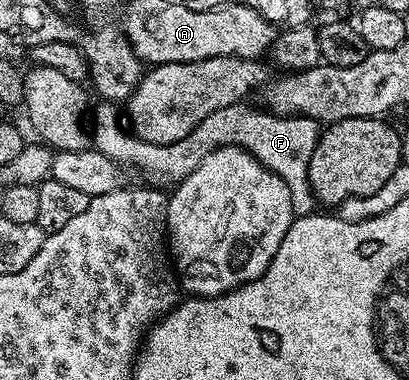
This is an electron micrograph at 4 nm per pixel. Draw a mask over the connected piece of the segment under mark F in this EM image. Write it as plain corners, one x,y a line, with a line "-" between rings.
99,103
99,106
96,109
94,106
93,109
93,119
99,122
99,141
94,144
94,148
121,167
128,170
140,169
151,179
152,186
174,187
193,172
205,155
221,147
236,145
237,148
244,149
246,153
256,157
266,169
273,171
283,180
285,187
289,187
293,211
297,215
310,214
316,208
317,202
314,193
311,192
307,168
311,153
319,142
320,122
308,117
279,117
266,108
254,109
247,104
251,103
221,107
213,111
213,115
201,119
199,126
189,135
185,135
185,139
172,145
158,145
141,140
124,126
123,130
119,126
119,117
115,114
116,106
111,103

